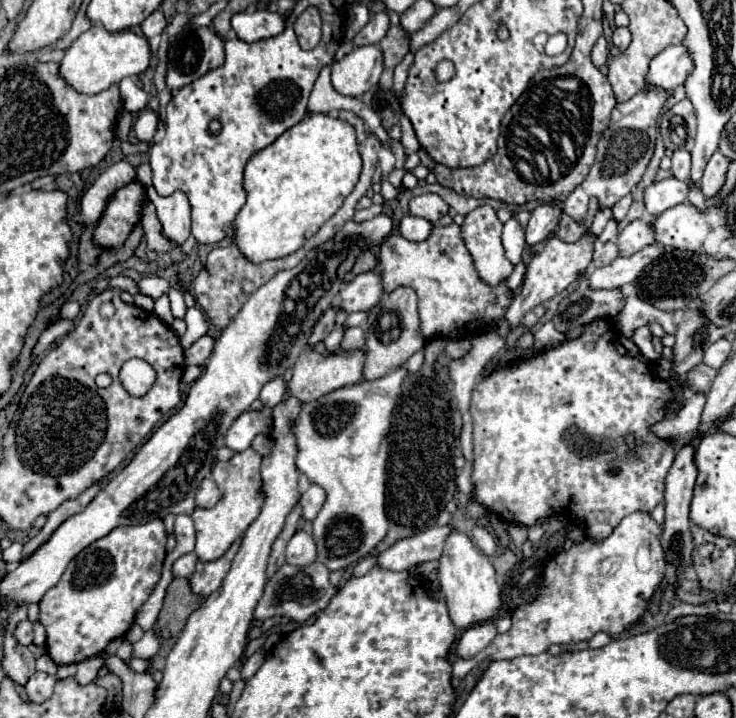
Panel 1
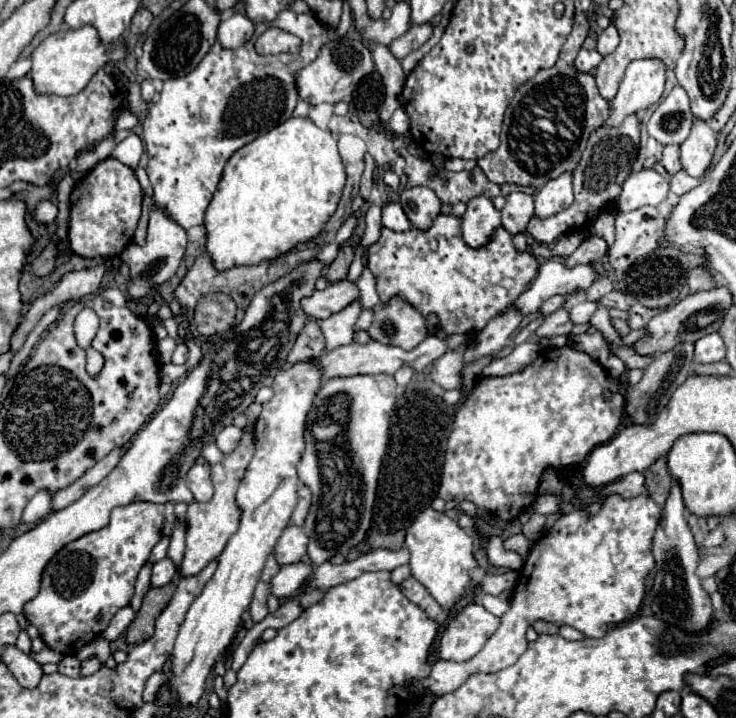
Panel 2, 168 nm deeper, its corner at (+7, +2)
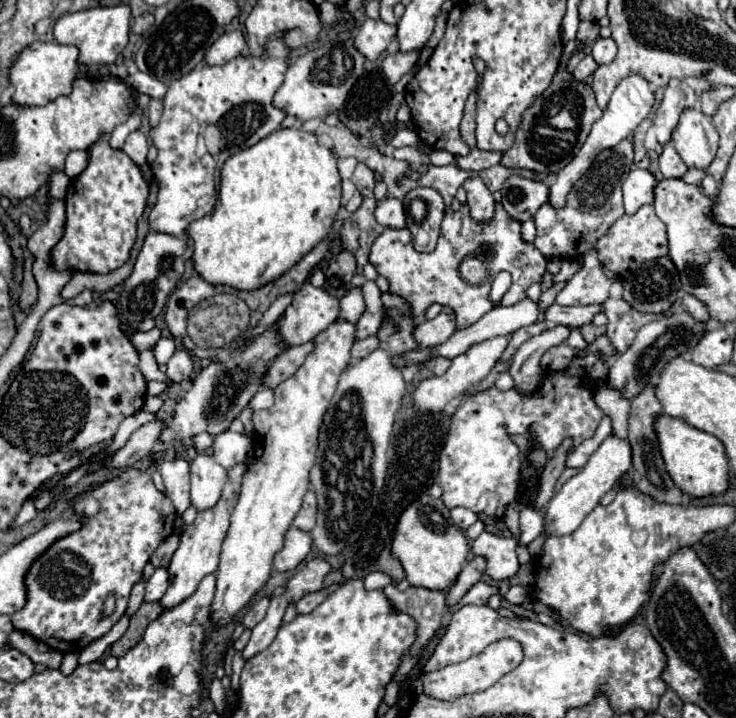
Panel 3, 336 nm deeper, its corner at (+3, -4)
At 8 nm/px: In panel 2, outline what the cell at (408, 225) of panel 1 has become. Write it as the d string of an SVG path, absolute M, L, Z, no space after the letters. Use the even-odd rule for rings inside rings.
M389 203L383 207L383 227L393 229L393 231L411 229L411 221L407 219L399 203Z

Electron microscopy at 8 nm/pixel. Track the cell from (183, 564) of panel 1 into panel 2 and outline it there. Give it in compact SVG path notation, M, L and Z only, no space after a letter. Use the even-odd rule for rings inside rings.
M165 557L153 565L153 575L151 575L153 587L163 587L163 585L171 583L173 577L175 577L175 563L169 557Z

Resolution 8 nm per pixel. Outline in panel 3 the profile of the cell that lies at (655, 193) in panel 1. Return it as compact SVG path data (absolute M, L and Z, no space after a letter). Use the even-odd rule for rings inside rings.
M635 169L627 175L623 183L623 203L625 213L631 215L639 207L653 203L653 189L655 189L655 177L649 173L649 169Z

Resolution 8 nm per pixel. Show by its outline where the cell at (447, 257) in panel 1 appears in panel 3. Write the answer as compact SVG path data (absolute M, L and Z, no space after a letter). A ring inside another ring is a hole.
M501 203L495 205L495 215L489 223L479 223L469 215L469 207L463 205L459 211L447 211L441 223L441 235L437 241L435 251L431 253L419 253L411 245L411 233L407 227L403 229L385 229L373 243L369 263L377 269L379 275L383 275L389 285L391 293L397 293L405 297L411 303L411 313L415 319L423 319L425 309L431 303L447 305L457 315L457 329L465 329L479 321L485 313L489 313L495 305L507 307L515 305L521 299L525 299L525 291L531 283L539 283L545 273L547 259L537 251L533 243L523 241L521 237L521 223L507 215L507 211L501 207ZM481 247L491 247L491 279L499 271L509 271L513 277L511 289L503 295L499 303L493 303L489 297L491 281L485 281L483 285L469 285L459 277L459 263L467 255L475 255Z

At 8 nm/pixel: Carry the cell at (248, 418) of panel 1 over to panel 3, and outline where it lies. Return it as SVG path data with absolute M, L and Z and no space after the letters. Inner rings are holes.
M223 431L221 435L215 437L213 457L219 465L223 465L225 469L231 469L247 457L251 447L253 447L253 441L247 435L233 433L233 431Z

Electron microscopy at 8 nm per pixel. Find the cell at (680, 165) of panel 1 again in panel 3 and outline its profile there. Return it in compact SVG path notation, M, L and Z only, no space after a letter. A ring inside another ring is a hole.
M671 143L663 145L663 153L659 155L659 167L663 177L683 177L687 173L687 165L681 161Z

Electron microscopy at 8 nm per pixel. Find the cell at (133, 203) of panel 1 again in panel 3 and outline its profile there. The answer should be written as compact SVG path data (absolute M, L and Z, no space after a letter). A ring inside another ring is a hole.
M109 133L101 135L97 143L89 147L89 163L79 173L75 179L71 179L67 187L67 197L65 197L65 231L63 237L57 241L57 245L51 249L51 265L57 271L83 271L83 273L109 273L121 267L129 259L129 251L135 243L137 237L137 219L143 215L143 209L147 205L147 195L149 195L149 185L139 169L129 155L121 149L113 149L109 145Z

